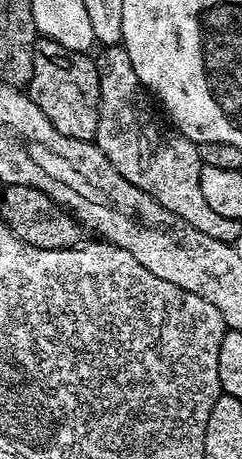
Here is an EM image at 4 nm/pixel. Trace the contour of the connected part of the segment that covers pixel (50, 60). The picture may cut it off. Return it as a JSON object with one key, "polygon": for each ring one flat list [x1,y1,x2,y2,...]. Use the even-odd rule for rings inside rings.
{"polygon":[[42,41,37,44,29,76,28,94,40,113,52,121,64,137,93,140,98,133,100,81,98,64,86,53,65,51,58,43]]}

